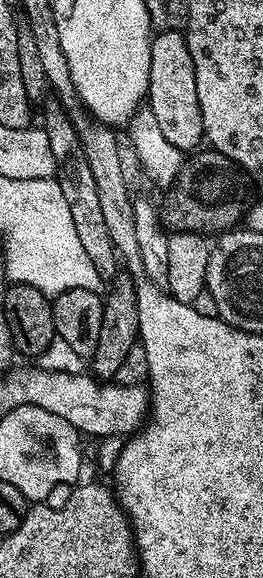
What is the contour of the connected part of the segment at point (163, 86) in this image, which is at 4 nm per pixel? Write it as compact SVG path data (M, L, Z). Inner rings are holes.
M161 30L152 39L146 106L154 116L158 132L162 132L174 148L192 152L205 141L202 108L198 104L198 80L194 80L194 60L190 60L187 37L179 30Z

